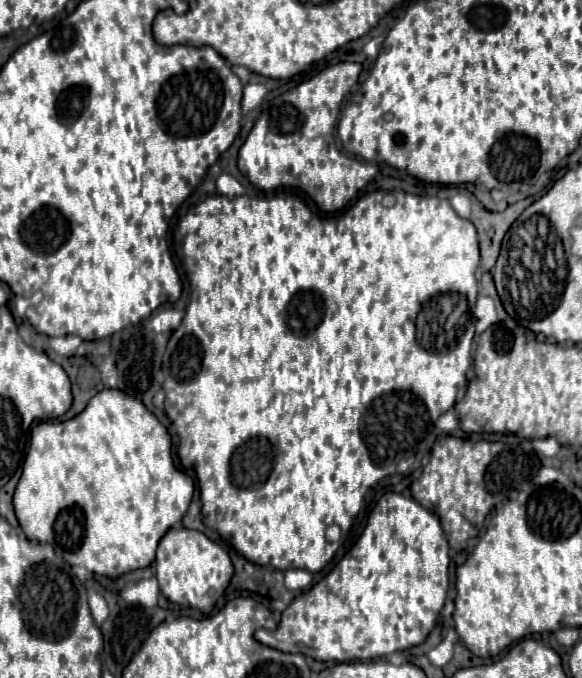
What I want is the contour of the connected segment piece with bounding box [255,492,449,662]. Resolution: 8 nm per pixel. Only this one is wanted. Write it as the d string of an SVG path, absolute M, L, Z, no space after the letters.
M387 492L369 514L367 526L357 544L341 562L309 592L297 596L281 614L275 632L257 630L255 638L281 652L305 654L321 662L375 660L419 646L435 628L449 590L449 544L443 536L439 518L417 500Z

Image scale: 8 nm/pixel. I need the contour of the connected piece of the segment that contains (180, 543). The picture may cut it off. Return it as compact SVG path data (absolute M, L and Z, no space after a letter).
M171 528L159 542L155 572L159 588L167 600L209 614L233 578L233 564L229 554L217 542L209 540L203 532Z

